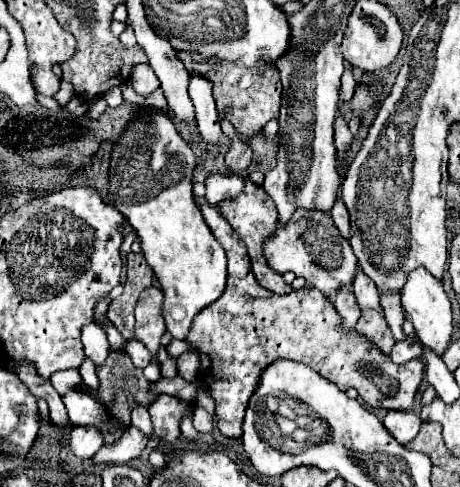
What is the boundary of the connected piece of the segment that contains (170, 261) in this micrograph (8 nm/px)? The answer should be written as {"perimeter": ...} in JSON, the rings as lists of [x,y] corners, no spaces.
{"perimeter":[[[140,106],[140,112],[128,122],[110,154],[108,200],[118,212],[126,214],[130,226],[140,238],[142,254],[148,266],[154,270],[164,292],[166,328],[178,340],[186,340],[194,316],[208,304],[218,300],[226,286],[226,254],[218,240],[212,236],[210,228],[206,226],[202,212],[194,200],[194,168],[196,156],[190,144],[178,134],[168,112],[158,110],[154,106]]]}

